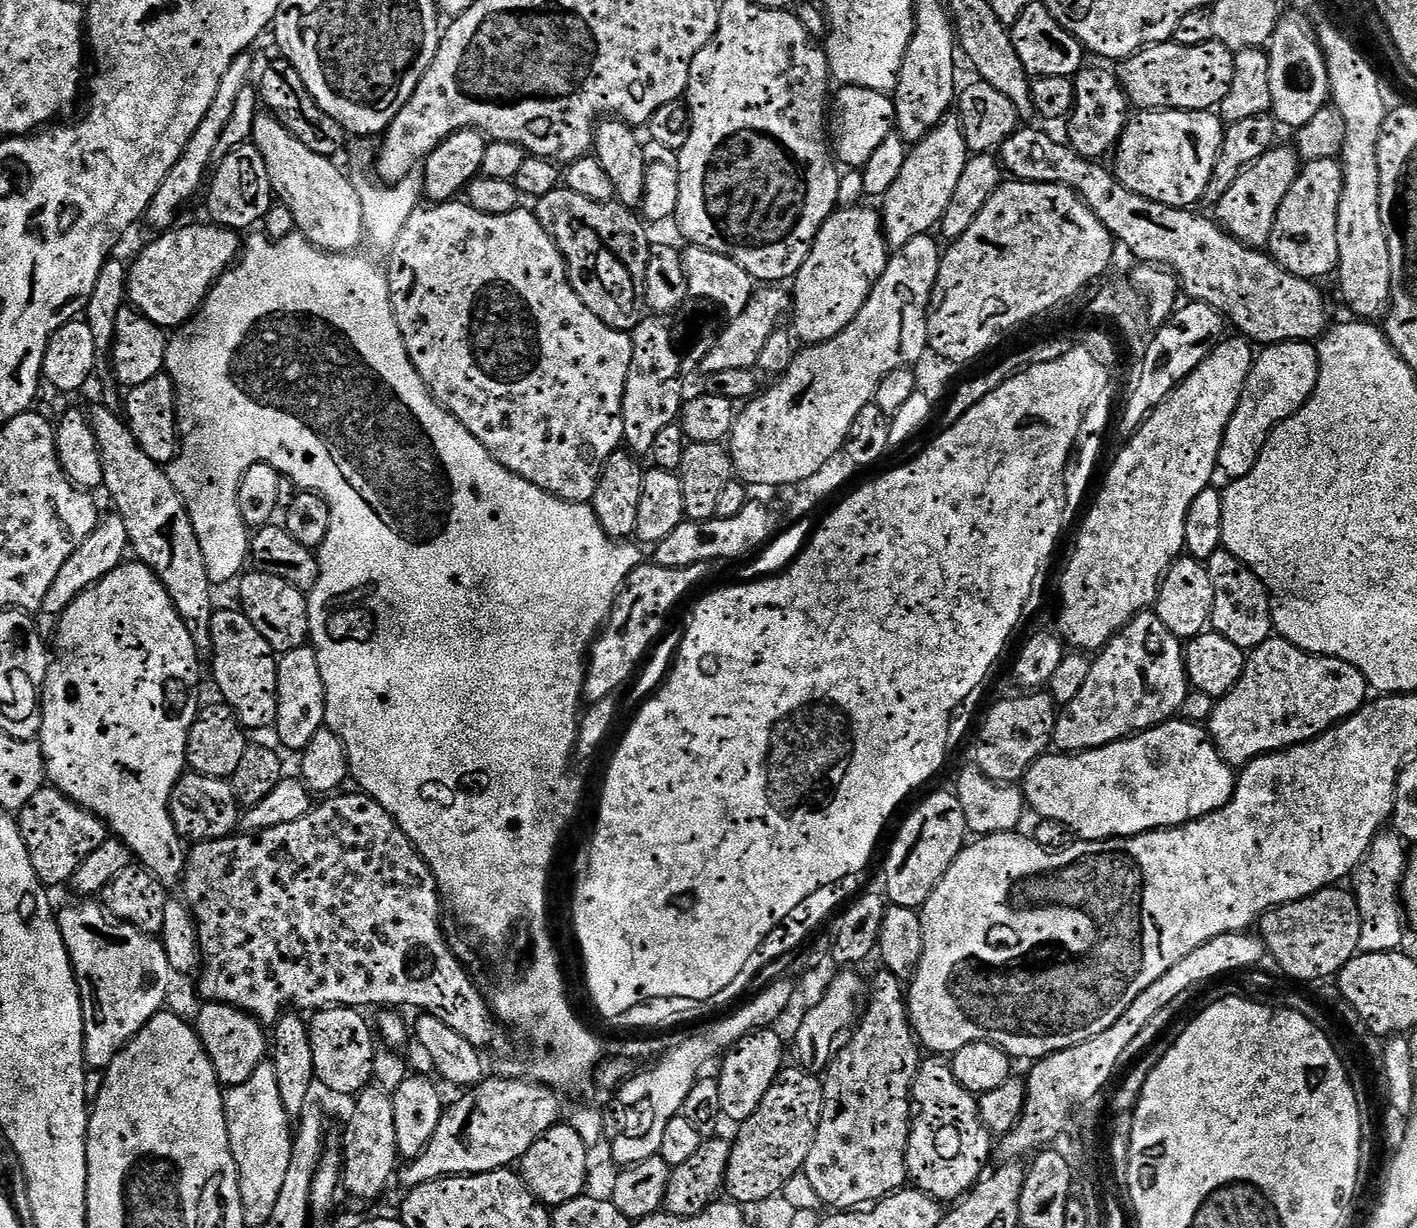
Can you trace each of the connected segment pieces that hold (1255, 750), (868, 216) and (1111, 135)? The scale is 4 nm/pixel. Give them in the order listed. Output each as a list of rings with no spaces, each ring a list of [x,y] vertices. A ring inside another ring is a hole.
[[[1276,634],[1247,653],[1242,678],[1225,696],[1215,701],[1216,709],[1208,720],[1207,731],[1215,751],[1220,751],[1221,758],[1230,767],[1240,770],[1257,756],[1267,756],[1270,752],[1287,750],[1295,744],[1306,744],[1316,739],[1341,720],[1353,716],[1364,707],[1369,696],[1368,681],[1353,664],[1333,656],[1313,656],[1303,648],[1294,646],[1283,635]]]
[[[864,207],[833,212],[816,236],[806,262],[796,271],[790,328],[801,345],[835,341],[837,334],[862,310],[872,287],[888,268],[890,244],[882,231],[881,213]]]
[[[1085,66],[1076,73],[1074,83],[1076,103],[1072,105],[1072,111],[1066,120],[1067,143],[1084,158],[1100,156],[1103,152],[1111,153],[1120,143],[1120,135],[1130,119],[1130,103],[1116,79],[1115,71],[1108,69],[1107,72],[1104,68]]]

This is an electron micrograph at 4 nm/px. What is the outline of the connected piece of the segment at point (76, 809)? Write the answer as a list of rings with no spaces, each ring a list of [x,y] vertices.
[[[44,786],[36,791],[34,798],[30,798],[30,802],[26,802],[26,806],[20,809],[18,823],[28,847],[30,862],[38,878],[48,886],[67,885],[78,865],[86,862],[86,858],[90,858],[90,854],[94,854],[94,850],[98,850],[106,838],[104,821],[79,804],[72,803],[54,786]]]

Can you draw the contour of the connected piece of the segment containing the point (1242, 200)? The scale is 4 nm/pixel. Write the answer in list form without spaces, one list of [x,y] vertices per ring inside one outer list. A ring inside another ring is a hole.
[[[1273,146],[1264,156],[1258,158],[1241,172],[1230,186],[1230,190],[1218,202],[1214,216],[1231,236],[1243,237],[1243,232],[1252,232],[1257,228],[1263,234],[1271,233],[1276,221],[1275,212],[1280,209],[1290,186],[1294,186],[1297,176],[1302,172],[1302,161],[1295,147],[1280,148]],[[1268,196],[1276,196],[1268,200]]]

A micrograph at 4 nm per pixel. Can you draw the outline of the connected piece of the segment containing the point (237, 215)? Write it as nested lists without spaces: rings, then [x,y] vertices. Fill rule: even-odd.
[[[249,142],[227,152],[219,161],[214,175],[211,177],[212,189],[208,192],[208,212],[221,228],[241,230],[256,224],[272,208],[274,193],[270,174],[266,170],[266,162],[255,144]]]

